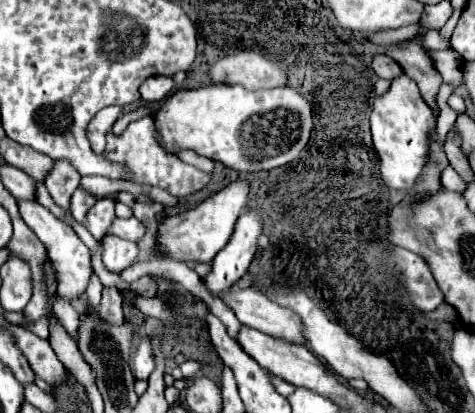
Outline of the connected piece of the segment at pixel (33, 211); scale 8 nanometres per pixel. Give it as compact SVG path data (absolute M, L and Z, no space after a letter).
M18 202L18 208L20 208L24 222L34 230L34 234L46 246L48 258L52 260L52 266L54 266L54 274L58 278L58 294L68 300L82 296L86 292L86 286L88 286L88 280L92 274L90 250L84 246L84 242L76 236L76 232L72 228L68 228L64 222L60 222L52 212L48 212L38 202Z

